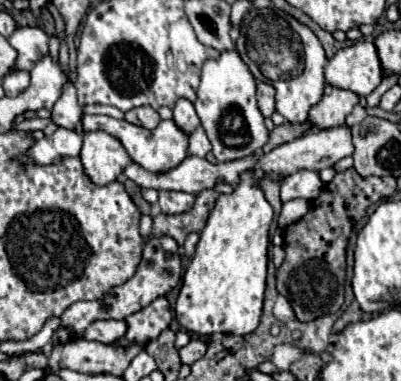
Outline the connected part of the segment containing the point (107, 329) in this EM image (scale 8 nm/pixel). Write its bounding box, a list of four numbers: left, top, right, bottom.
[82,321,126,343]

